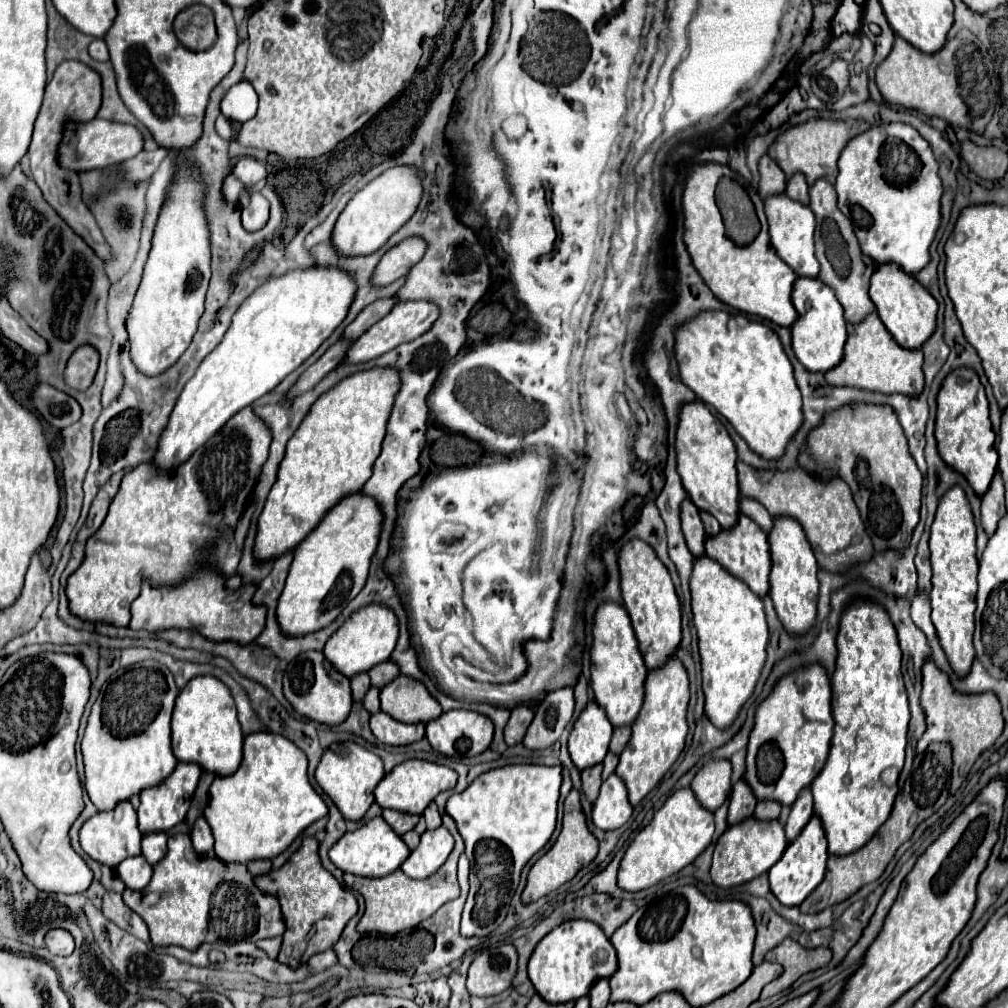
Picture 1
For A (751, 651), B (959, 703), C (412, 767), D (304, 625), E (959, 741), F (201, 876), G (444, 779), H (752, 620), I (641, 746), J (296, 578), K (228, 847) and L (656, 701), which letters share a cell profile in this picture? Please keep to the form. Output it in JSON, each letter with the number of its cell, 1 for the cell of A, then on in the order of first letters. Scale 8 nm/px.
{"A":1,"B":2,"C":3,"D":4,"E":2,"F":5,"G":3,"H":1,"I":6,"J":4,"K":7,"L":6}

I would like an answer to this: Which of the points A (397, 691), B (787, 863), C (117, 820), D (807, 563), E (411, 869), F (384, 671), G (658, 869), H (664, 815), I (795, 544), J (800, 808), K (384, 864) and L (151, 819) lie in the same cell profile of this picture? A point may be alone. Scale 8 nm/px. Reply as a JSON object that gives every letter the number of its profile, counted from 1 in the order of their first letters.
{"A":1,"B":2,"C":3,"D":4,"E":5,"F":6,"G":7,"H":7,"I":4,"J":8,"K":9,"L":10}

